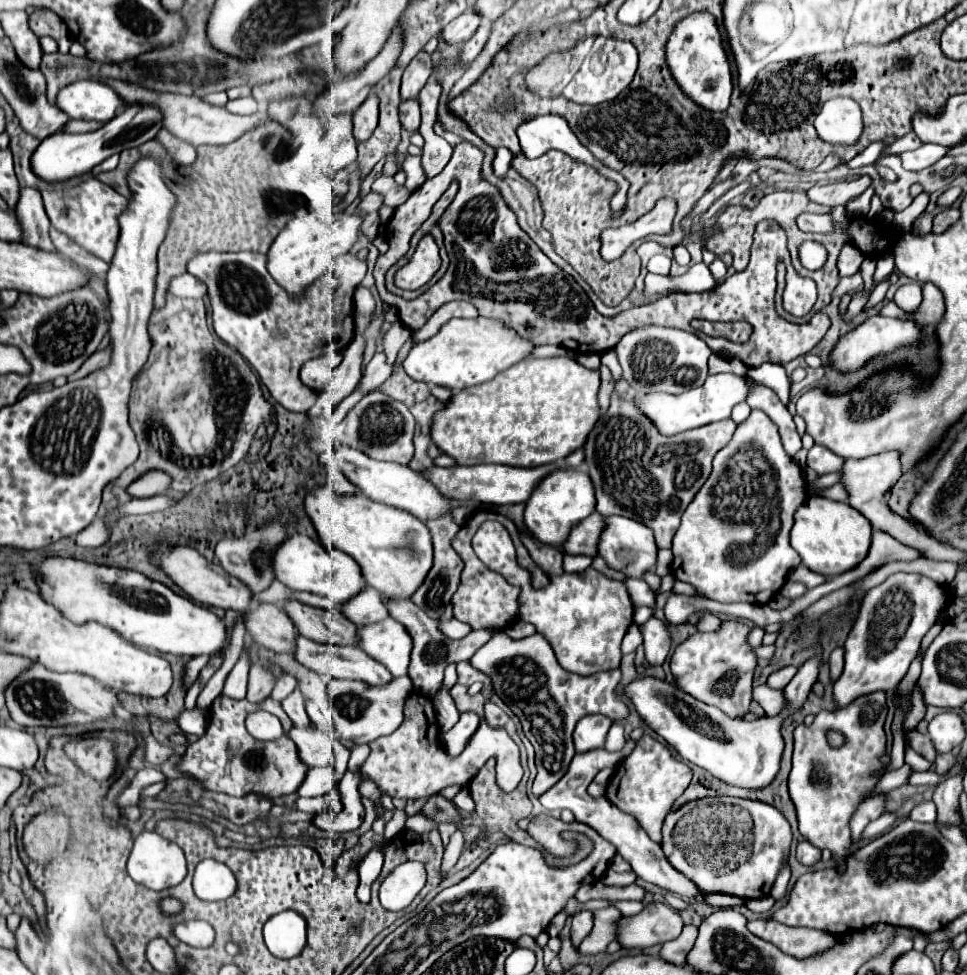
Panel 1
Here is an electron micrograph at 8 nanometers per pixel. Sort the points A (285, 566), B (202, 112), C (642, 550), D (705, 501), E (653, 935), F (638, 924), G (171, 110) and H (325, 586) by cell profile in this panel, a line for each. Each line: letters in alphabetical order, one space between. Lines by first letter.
A H
B G
C
D
E F

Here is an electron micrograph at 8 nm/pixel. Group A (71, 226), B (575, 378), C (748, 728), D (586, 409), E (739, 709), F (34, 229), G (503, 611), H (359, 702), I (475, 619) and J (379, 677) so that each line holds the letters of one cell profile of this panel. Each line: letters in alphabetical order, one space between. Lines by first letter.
A
B D
C
E
F
G I
H
J

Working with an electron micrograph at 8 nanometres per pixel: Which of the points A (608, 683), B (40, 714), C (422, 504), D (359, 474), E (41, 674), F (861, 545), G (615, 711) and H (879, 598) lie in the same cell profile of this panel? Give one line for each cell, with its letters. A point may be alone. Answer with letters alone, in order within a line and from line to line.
A G
B E
C D
F
H

